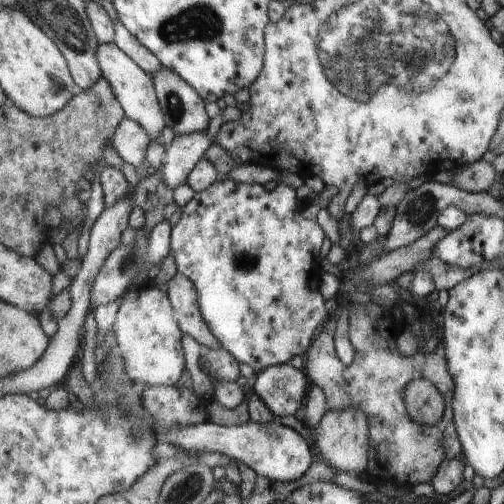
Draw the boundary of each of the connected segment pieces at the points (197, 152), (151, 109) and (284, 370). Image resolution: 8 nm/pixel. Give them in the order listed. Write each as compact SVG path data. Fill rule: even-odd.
M208 130L204 134L177 136L167 146L164 163L159 169L164 172L162 178L166 180L166 184L174 190L188 184L198 162L207 157L214 144L214 138Z
M117 43L101 44L98 58L100 58L104 77L109 80L117 92L118 99L121 100L121 104L125 108L126 116L142 124L153 139L160 140L161 134L166 130L168 124L153 76L148 75L142 66L139 66L138 62L126 54Z
M288 363L278 364L257 374L251 386L272 415L291 416L304 402L306 376Z

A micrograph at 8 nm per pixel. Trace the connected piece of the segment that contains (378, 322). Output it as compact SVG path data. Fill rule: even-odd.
M359 297L347 307L348 336L354 348L352 364L344 366L335 352L333 337L337 319L331 315L330 321L319 332L317 341L310 346L310 353L304 358L306 374L310 376L311 383L322 390L330 410L356 406L366 416L371 450L370 470L366 471L366 478L378 482L383 488L400 491L409 491L420 483L430 483L444 460L452 460L462 454L452 420L452 390L456 390L456 382L452 382L453 376L449 372L444 340L439 340L432 353L402 358L398 352L397 338L404 326L394 318L391 310ZM418 379L432 382L444 400L444 414L440 422L432 426L414 422L406 412L404 390L412 380Z

